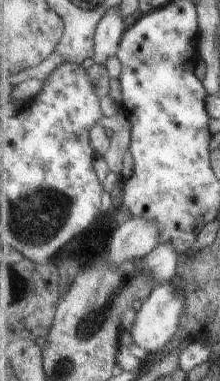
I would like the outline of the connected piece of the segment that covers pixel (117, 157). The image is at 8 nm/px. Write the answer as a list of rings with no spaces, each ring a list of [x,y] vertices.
[[[121,110],[114,116],[106,116],[100,124],[113,131],[110,147],[104,154],[104,160],[109,165],[110,171],[120,176],[124,170],[124,164],[122,164],[124,154],[126,151],[132,152],[134,122]]]

